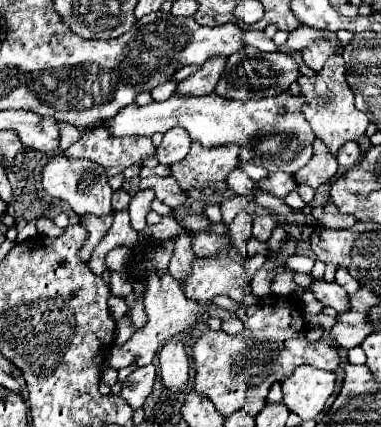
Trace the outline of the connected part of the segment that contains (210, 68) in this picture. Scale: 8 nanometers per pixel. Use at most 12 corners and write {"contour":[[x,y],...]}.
{"contour":[[210,56],[176,92],[210,94],[224,72],[226,56]]}

